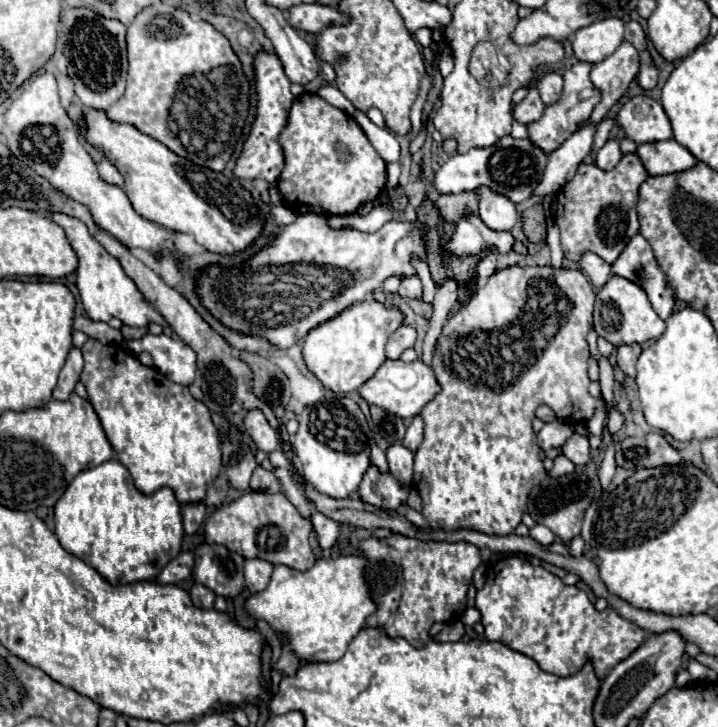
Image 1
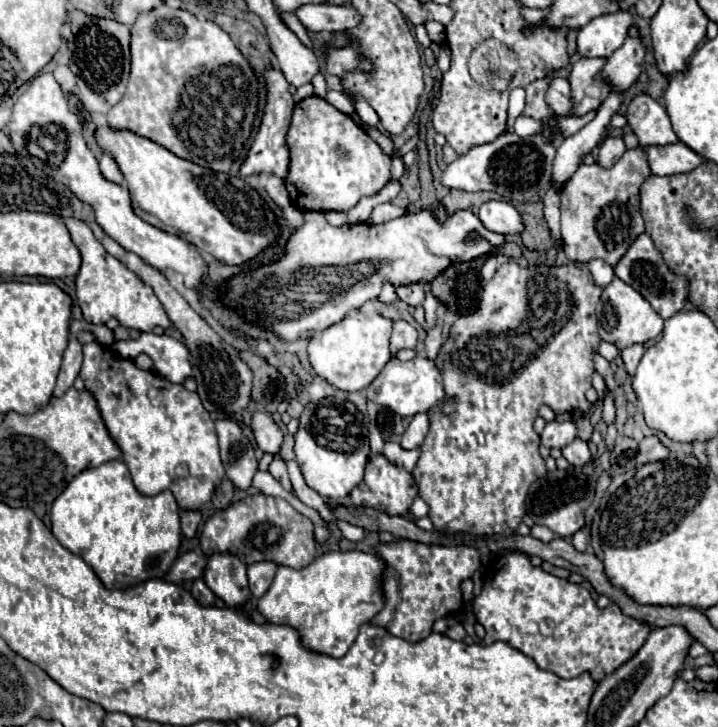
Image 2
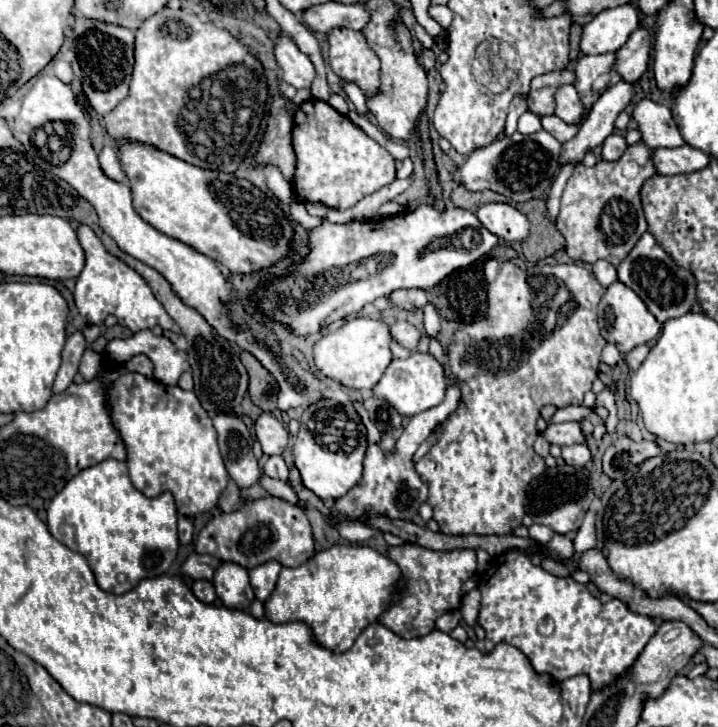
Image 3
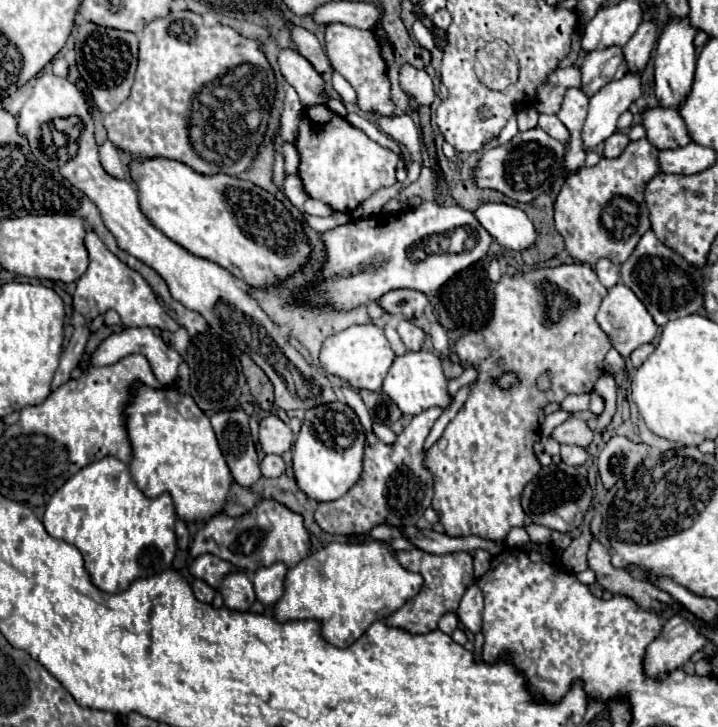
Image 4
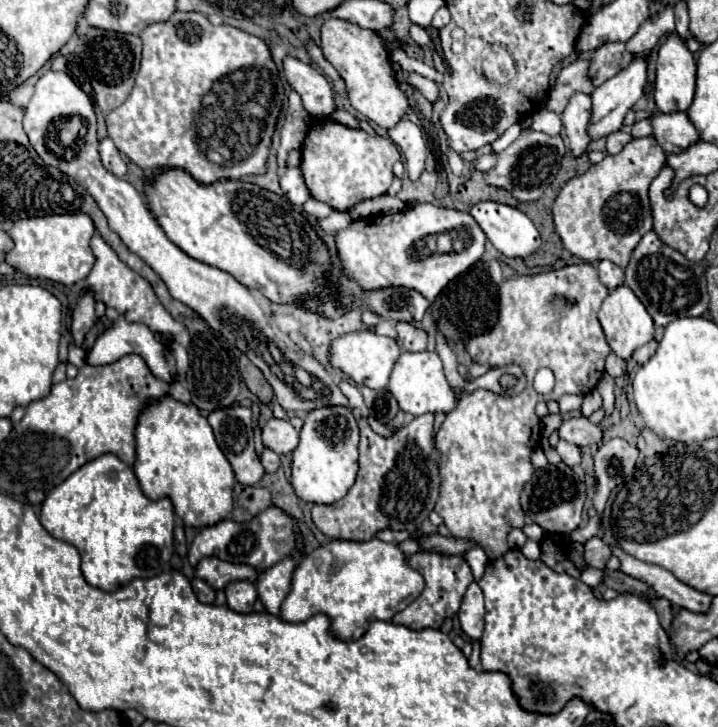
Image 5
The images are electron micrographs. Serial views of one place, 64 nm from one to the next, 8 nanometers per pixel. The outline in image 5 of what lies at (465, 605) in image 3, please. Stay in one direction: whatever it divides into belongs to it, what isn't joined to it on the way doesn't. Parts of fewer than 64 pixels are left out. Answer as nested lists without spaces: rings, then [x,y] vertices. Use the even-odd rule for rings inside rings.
[[[472,582],[462,598],[462,606],[458,610],[458,620],[464,634],[472,640],[478,640],[484,630],[484,596],[476,582]]]

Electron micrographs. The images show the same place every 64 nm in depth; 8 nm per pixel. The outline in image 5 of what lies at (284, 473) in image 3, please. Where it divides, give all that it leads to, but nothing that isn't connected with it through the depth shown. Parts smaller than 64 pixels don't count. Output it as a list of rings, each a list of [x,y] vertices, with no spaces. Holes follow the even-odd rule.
[[[264,450],[264,454],[262,454],[262,466],[264,466],[264,470],[268,474],[276,472],[280,468],[280,456],[276,452],[272,452],[272,450]]]

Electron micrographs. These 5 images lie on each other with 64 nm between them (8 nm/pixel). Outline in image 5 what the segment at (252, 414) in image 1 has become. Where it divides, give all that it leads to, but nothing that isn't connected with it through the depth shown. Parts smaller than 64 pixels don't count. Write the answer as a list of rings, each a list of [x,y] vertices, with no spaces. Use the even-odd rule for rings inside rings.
[[[270,418],[262,428],[264,448],[272,448],[276,454],[288,454],[298,446],[298,432],[288,420]]]

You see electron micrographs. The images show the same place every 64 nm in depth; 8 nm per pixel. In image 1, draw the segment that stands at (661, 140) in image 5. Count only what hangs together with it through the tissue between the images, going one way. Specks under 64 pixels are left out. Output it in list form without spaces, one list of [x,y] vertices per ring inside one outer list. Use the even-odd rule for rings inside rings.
[[[644,94],[630,98],[614,120],[636,144],[672,138],[672,126],[662,104]]]

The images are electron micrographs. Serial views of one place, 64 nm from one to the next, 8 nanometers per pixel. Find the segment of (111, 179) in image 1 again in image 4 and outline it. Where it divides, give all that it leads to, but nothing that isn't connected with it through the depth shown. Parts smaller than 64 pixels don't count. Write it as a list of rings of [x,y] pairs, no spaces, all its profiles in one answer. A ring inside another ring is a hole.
[[[106,140],[102,146],[100,146],[100,162],[102,162],[102,166],[104,166],[104,170],[110,174],[110,176],[114,176],[114,178],[118,178],[118,180],[122,180],[124,178],[124,164],[120,162],[120,154],[118,154],[118,148],[110,142],[110,140]]]

